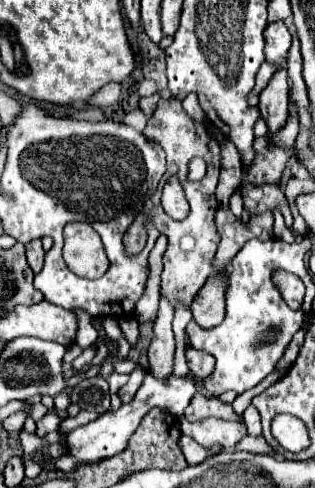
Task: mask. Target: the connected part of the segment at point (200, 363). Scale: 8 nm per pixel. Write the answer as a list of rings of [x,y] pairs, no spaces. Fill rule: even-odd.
[[[188,347],[186,349],[186,359],[188,359],[188,369],[194,377],[206,379],[208,375],[212,375],[214,359],[212,359],[210,353],[200,353],[200,351],[194,351],[192,347]]]

